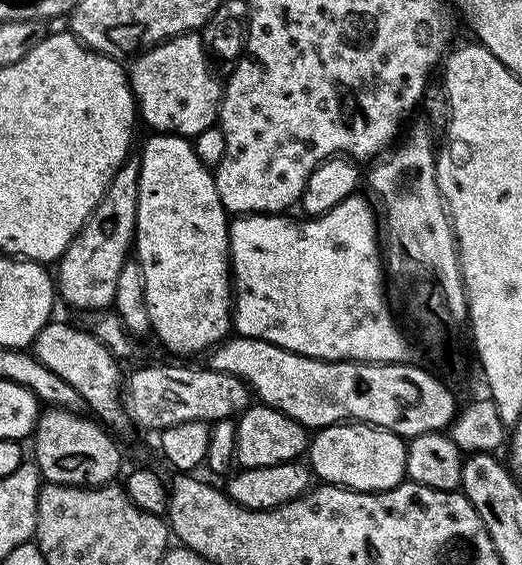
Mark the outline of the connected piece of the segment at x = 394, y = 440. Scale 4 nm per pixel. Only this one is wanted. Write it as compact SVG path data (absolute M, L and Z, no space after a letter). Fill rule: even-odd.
M349 421L319 428L311 436L306 459L313 476L325 484L377 492L389 491L405 482L407 452L405 440L392 431Z

